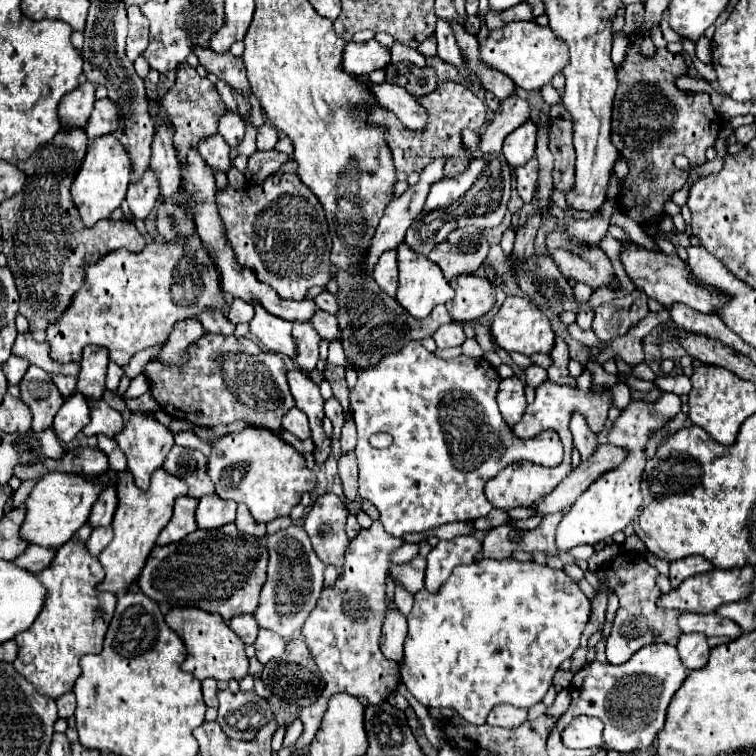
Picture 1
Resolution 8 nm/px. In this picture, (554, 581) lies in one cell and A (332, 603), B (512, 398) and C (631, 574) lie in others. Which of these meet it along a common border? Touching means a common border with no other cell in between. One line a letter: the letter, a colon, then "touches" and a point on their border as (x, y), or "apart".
A: touches (397, 672)
B: apart
C: apart

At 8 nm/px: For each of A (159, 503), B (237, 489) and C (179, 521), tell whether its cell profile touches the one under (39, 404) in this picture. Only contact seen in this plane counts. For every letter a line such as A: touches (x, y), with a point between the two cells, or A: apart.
A: apart
B: apart
C: apart

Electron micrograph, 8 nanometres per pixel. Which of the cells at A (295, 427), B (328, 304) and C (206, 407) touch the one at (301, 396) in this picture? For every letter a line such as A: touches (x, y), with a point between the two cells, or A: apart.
A: touches (306, 417)
B: apart
C: touches (289, 389)

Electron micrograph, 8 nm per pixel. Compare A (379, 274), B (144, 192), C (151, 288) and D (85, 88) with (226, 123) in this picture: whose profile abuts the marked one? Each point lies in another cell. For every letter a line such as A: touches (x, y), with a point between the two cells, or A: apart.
A: apart
B: apart
C: apart
D: apart

